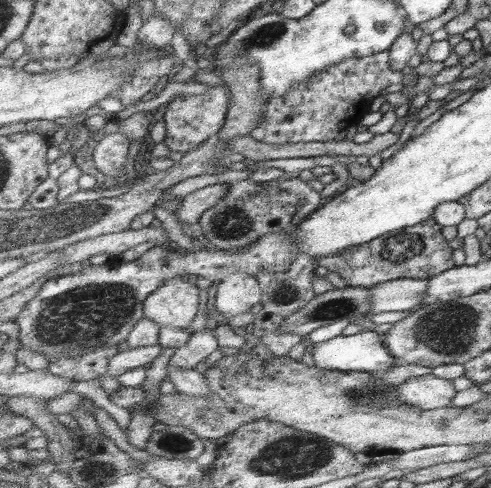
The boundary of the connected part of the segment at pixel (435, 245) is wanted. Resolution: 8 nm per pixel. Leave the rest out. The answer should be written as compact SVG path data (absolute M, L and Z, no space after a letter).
M435 219L425 221L417 226L382 235L369 243L356 245L333 257L319 260L328 272L338 274L348 286L373 288L379 283L401 278L431 278L455 268L453 247L449 245L451 233L443 237L440 225Z

